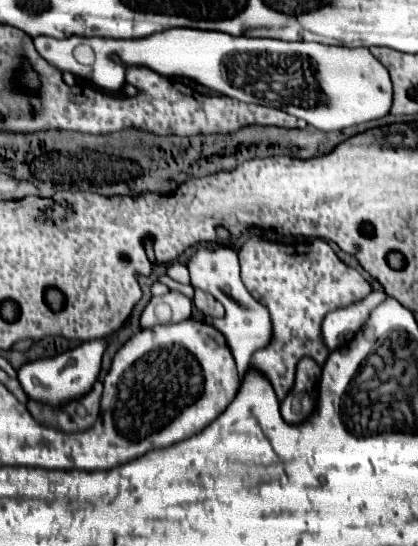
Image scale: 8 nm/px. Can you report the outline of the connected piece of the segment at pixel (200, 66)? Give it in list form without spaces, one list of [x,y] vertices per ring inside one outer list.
[[[172,28],[158,32],[150,38],[140,40],[112,40],[112,38],[82,38],[71,36],[66,40],[54,40],[50,36],[34,38],[38,54],[50,62],[50,66],[60,72],[72,72],[78,78],[86,78],[108,92],[120,92],[126,84],[128,66],[144,66],[160,76],[188,78],[196,84],[210,88],[228,98],[236,98],[248,104],[262,104],[286,110],[296,118],[306,120],[310,126],[332,132],[342,130],[352,124],[362,124],[378,120],[390,112],[392,106],[392,82],[388,70],[370,54],[368,48],[342,48],[326,46],[316,42],[284,42],[270,38],[248,38],[248,36],[230,36],[224,32],[204,32],[192,28]]]

